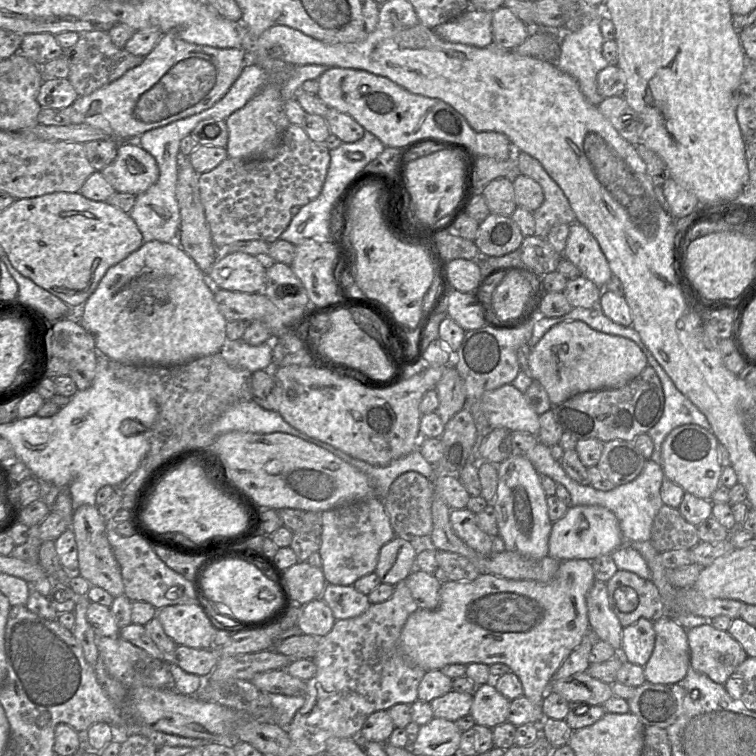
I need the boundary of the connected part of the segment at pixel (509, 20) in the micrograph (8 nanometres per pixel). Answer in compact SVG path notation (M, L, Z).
M499 7L493 12L493 46L500 50L513 50L530 35L531 29L507 7Z

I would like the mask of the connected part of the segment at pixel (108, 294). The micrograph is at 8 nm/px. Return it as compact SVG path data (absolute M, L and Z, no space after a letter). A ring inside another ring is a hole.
M145 242L119 263L111 266L96 290L77 310L77 321L93 335L99 353L122 364L177 366L220 352L227 341L227 320L214 299L215 289L261 293L266 282L267 261L243 252L219 256L205 275L176 242Z

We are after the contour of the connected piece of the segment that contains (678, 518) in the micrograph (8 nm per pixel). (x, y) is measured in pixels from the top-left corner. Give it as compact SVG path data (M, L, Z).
M663 505L654 518L650 542L659 552L691 550L699 542L697 527L687 522L679 510Z

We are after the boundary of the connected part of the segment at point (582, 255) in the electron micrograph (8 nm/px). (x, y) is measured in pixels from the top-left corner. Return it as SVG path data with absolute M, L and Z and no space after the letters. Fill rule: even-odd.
M582 224L570 225L562 257L572 262L581 276L604 288L612 272L597 240Z

